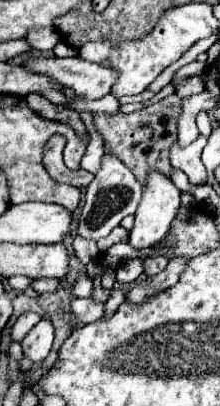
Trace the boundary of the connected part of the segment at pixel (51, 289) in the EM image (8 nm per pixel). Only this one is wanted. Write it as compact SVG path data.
M35 279L31 287L37 293L55 293L59 289L59 279Z

